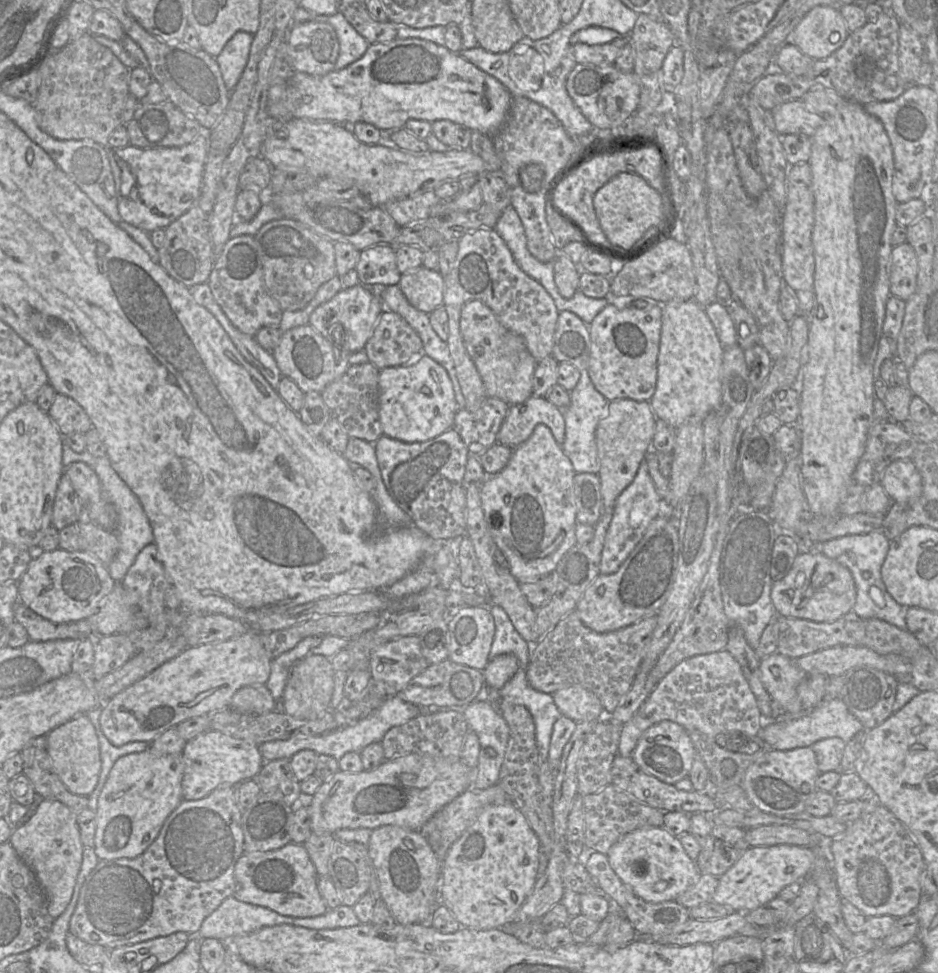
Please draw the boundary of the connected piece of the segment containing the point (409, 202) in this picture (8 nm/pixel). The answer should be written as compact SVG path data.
M434 191L396 200L384 206L399 227L428 219L431 210L440 202Z

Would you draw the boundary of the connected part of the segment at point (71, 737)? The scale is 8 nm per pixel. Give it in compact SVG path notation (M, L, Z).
M87 714L54 728L47 734L47 742L54 770L61 781L73 794L88 797L98 783L102 763L98 736Z

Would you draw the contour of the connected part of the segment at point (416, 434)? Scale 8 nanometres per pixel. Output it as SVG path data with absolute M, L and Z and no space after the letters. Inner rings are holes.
M420 354L412 363L380 370L379 418L384 435L406 443L425 442L453 429L457 411L447 371L426 354Z

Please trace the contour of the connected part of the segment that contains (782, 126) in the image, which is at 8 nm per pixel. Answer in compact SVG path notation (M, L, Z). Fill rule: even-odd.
M800 99L785 102L771 111L774 129L779 135L803 134L812 137L823 117L809 111Z

